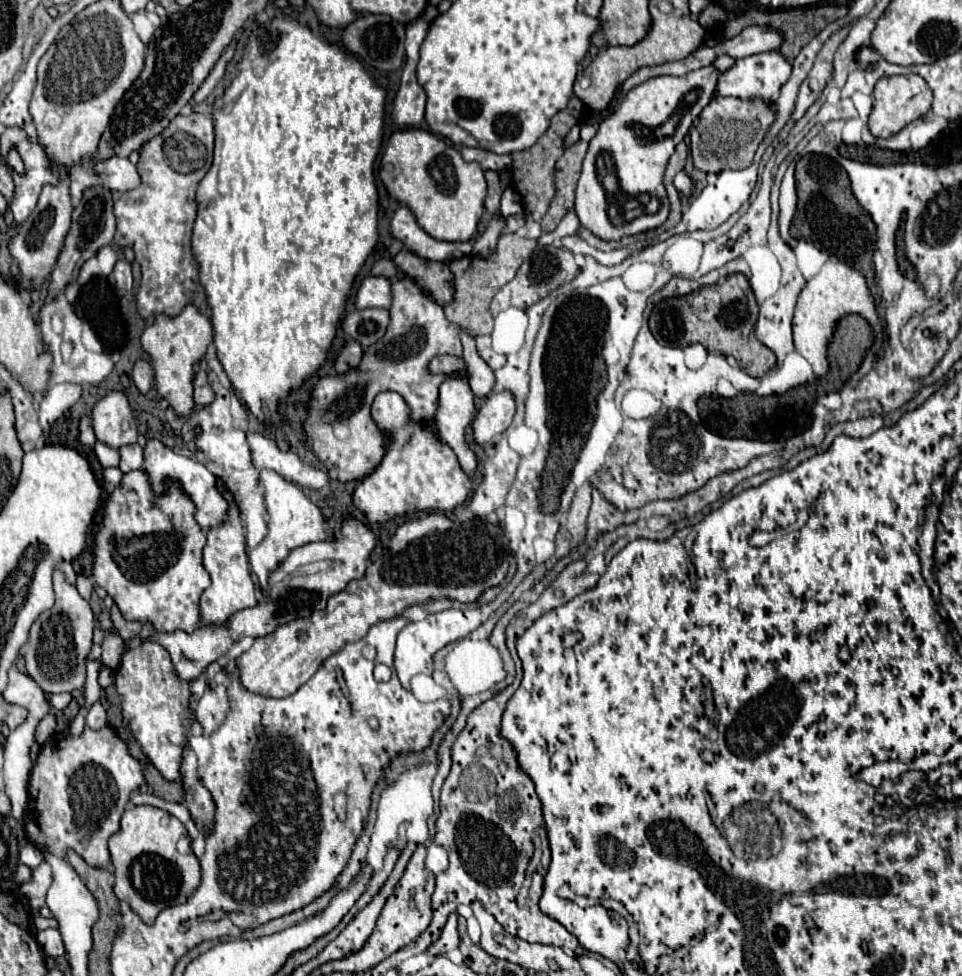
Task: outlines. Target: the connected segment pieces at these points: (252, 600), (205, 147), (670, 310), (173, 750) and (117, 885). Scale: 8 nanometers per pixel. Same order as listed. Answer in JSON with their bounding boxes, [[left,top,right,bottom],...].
[[200,479,256,623],[114,113,214,317],[648,273,776,377],[116,643,190,781],[108,805,200,925]]

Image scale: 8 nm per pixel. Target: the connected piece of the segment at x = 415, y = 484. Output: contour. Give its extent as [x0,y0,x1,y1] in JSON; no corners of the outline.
[354,393,472,523]

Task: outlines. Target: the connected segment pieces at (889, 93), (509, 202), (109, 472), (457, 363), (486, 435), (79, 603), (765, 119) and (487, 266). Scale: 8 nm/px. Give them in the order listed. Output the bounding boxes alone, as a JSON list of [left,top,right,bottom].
[[868,75,932,137],[500,189,522,217],[104,467,122,489],[428,355,466,373],[472,393,514,445],[24,569,94,693],[690,97,776,173],[446,233,526,337]]

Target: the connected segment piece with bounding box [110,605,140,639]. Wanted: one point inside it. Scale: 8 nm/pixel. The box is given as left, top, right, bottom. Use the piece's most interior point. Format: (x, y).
(127, 629)

